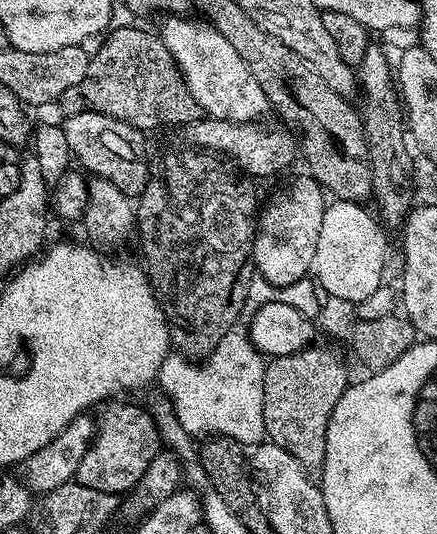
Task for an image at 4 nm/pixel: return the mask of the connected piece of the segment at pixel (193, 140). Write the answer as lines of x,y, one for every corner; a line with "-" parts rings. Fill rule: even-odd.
203,117
193,123
185,124
186,139
191,148
220,155
229,159
240,171
255,180
278,175
285,167
290,167
300,155
300,143
293,130
285,126
261,127
261,122
233,123
230,119
211,119

